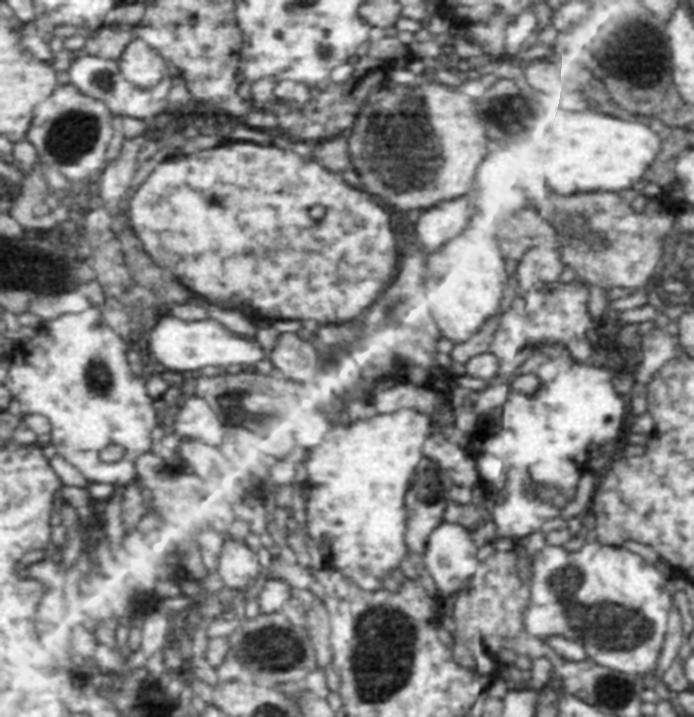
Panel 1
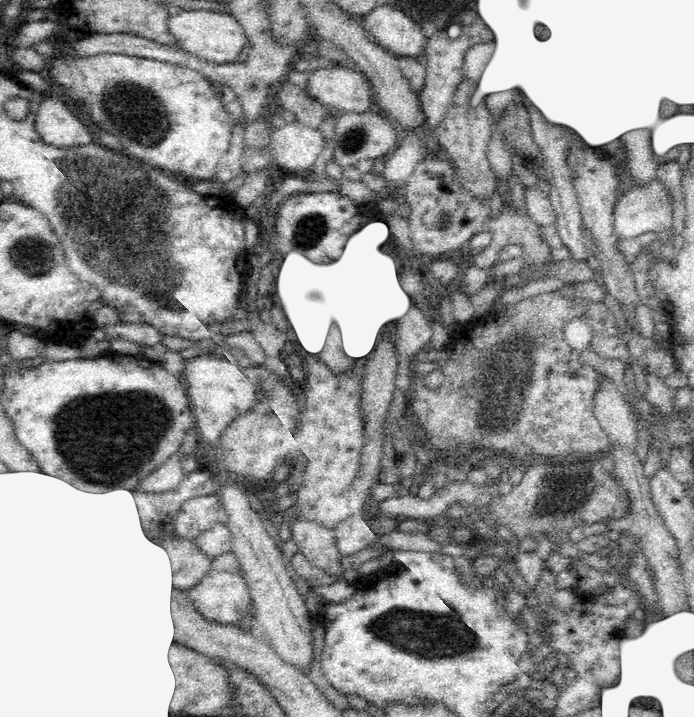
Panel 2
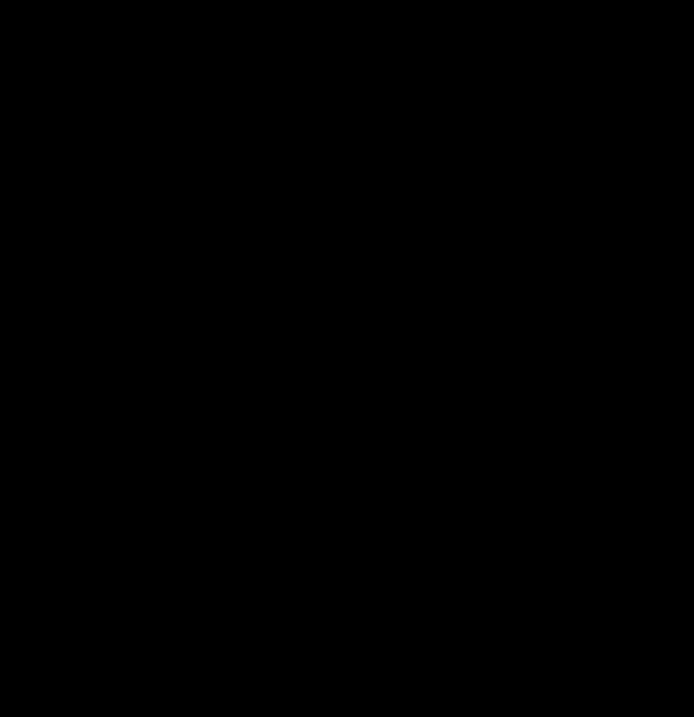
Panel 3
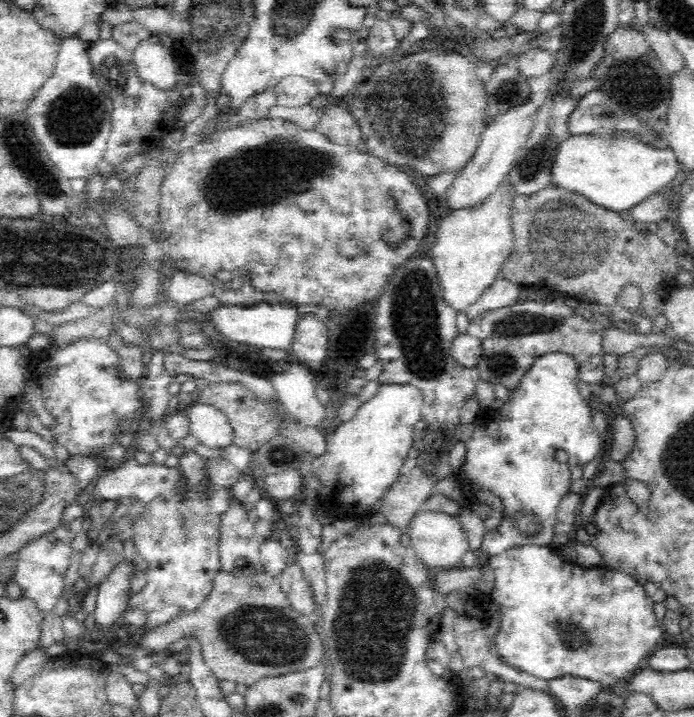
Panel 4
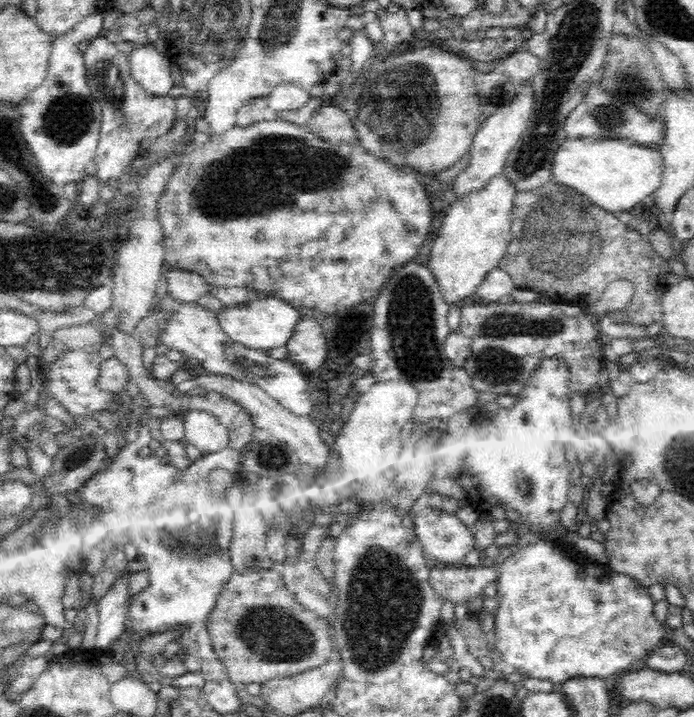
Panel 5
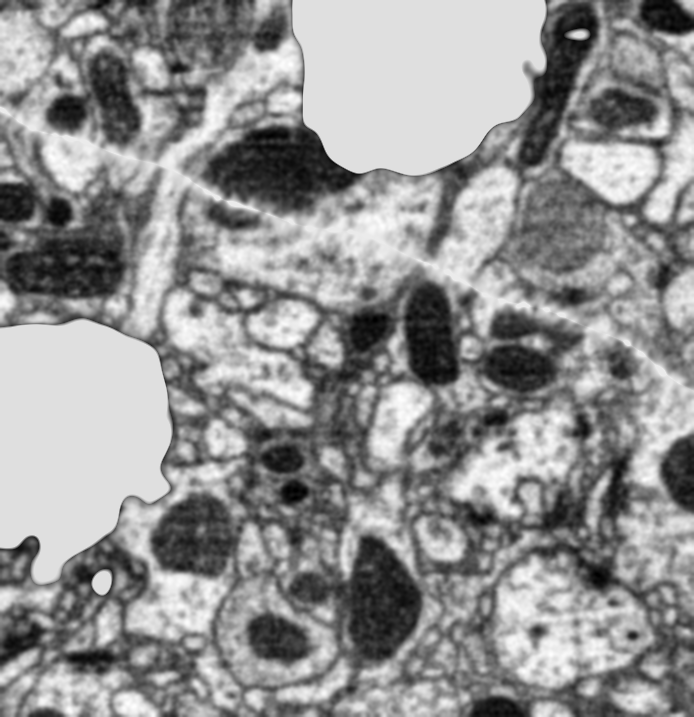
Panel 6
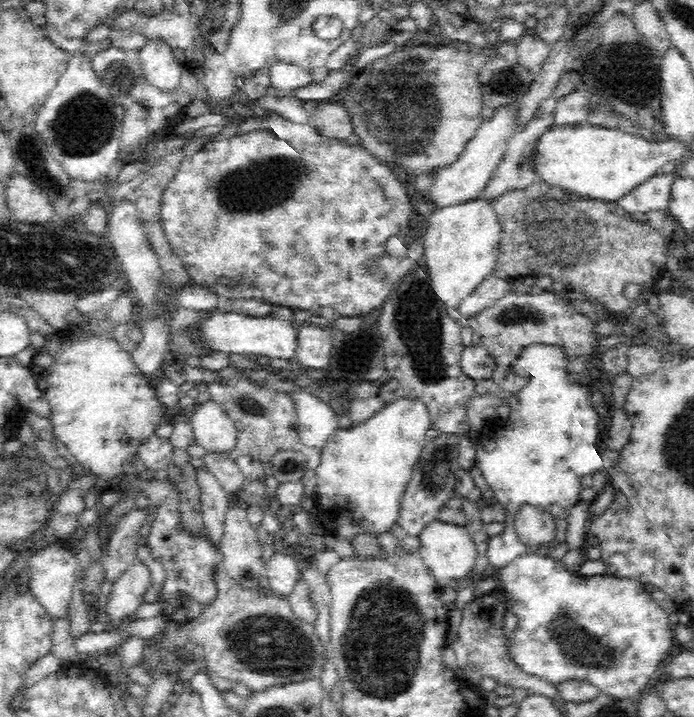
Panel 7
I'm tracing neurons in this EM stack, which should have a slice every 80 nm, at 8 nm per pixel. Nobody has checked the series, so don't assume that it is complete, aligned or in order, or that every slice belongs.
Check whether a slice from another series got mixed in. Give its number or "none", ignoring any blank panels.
2

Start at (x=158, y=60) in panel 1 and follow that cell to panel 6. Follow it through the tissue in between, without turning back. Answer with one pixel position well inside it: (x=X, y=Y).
(x=155, y=74)

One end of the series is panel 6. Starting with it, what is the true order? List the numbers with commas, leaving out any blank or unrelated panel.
6, 5, 4, 7, 1

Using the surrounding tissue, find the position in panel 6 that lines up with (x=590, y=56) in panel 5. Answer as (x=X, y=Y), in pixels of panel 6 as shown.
(x=589, y=51)

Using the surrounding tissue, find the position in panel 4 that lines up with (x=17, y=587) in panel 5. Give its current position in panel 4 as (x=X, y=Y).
(x=10, y=590)

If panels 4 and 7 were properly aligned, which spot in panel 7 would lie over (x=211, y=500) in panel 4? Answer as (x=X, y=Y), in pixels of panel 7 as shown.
(x=218, y=509)

